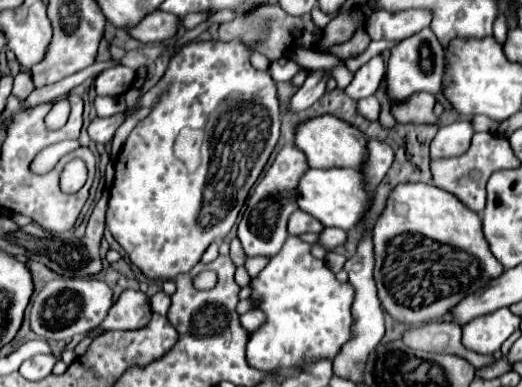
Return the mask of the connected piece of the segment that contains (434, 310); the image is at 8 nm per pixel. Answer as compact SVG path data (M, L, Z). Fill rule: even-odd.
M400 183L392 189L374 225L374 251L378 299L384 311L404 325L444 317L460 299L504 273L488 249L480 217L452 193L428 183Z

